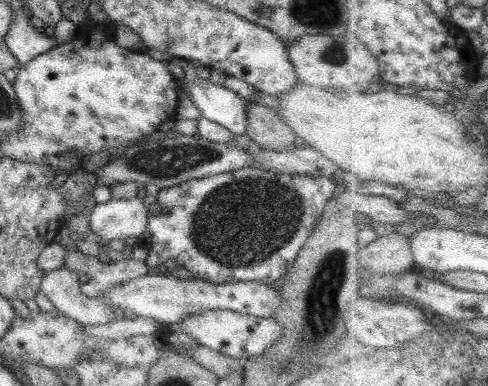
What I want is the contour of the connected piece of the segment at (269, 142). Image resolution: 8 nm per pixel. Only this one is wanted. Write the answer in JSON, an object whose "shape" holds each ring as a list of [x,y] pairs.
{"shape":[[[248,102],[246,116],[248,116],[246,132],[254,142],[261,145],[262,149],[288,151],[296,147],[295,132],[272,108]]]}

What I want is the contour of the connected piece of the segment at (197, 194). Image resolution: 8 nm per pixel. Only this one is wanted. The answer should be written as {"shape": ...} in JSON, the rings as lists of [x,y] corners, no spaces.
{"shape":[[[252,167],[194,178],[159,189],[156,201],[164,210],[162,214],[149,216],[147,230],[151,236],[143,244],[148,249],[145,263],[148,268],[163,268],[167,260],[174,260],[176,266],[184,266],[197,274],[198,279],[210,283],[258,281],[271,285],[288,274],[302,246],[321,221],[326,204],[340,187],[339,183],[324,176],[286,175]]]}

